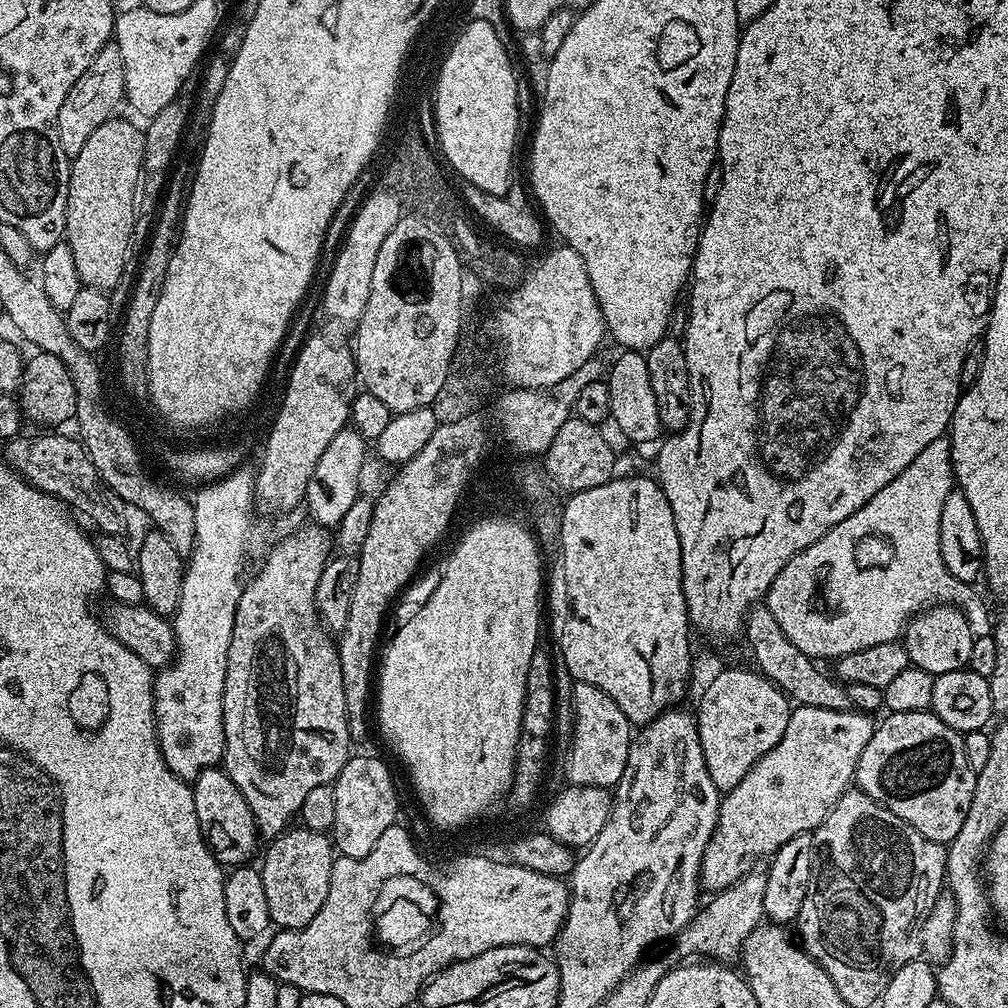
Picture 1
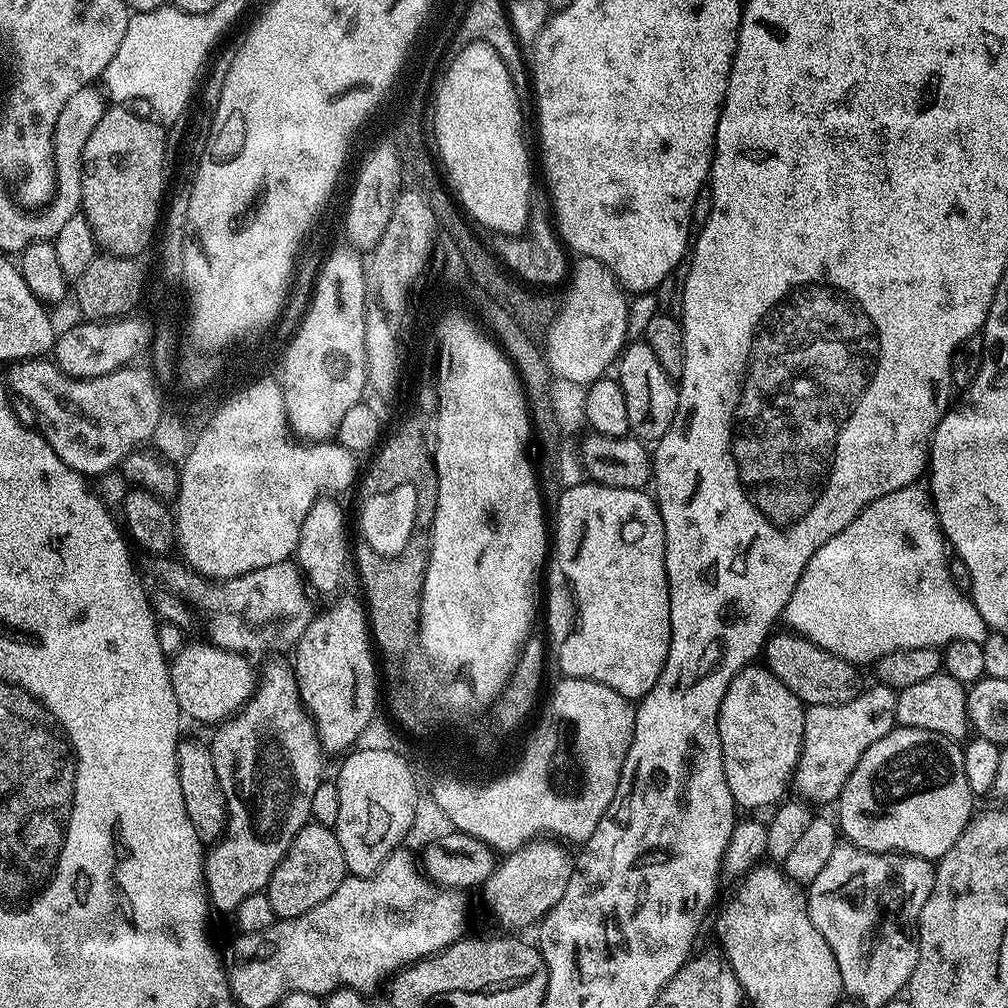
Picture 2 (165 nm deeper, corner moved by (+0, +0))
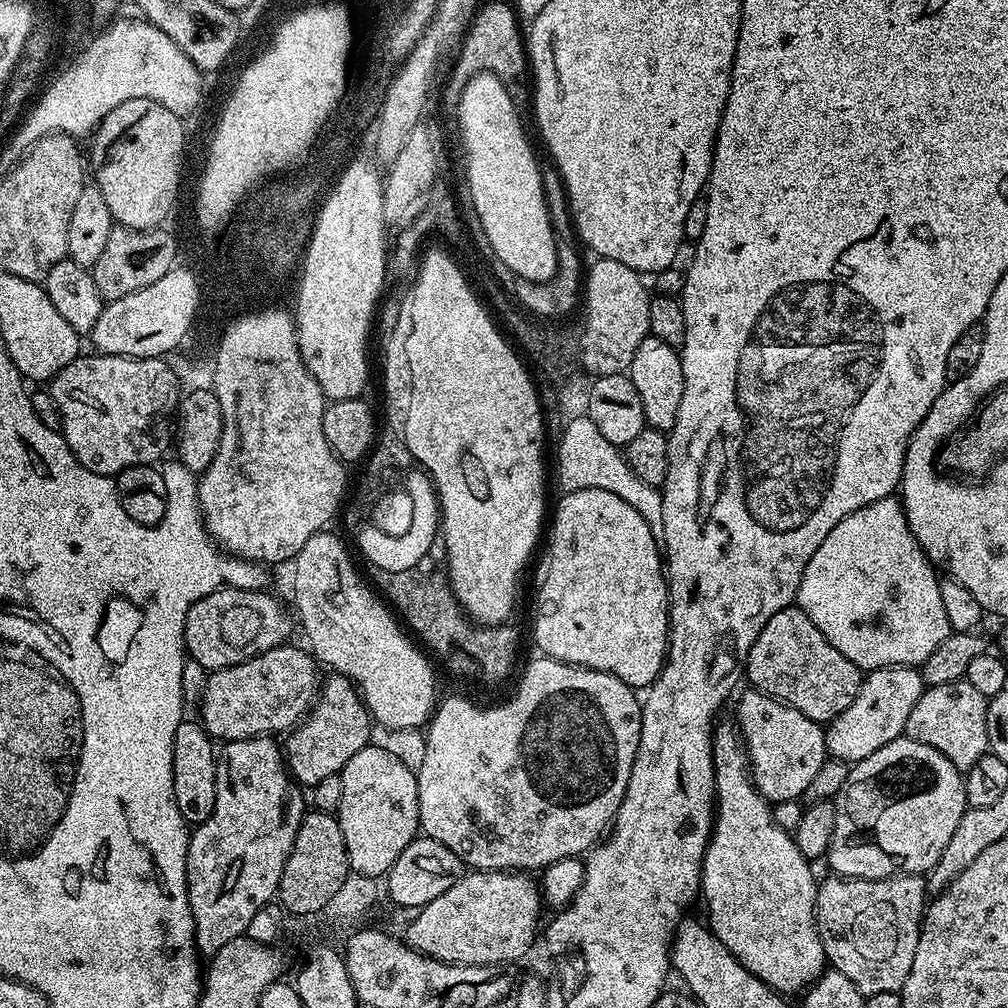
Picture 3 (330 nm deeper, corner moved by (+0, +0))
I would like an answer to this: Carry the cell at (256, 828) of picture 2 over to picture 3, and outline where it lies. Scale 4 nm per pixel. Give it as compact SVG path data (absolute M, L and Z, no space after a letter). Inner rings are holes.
M271 735L255 736L254 738L246 738L245 740L230 740L223 745L222 751L219 753L216 761L216 797L214 798L214 810L212 816L206 818L206 822L195 825L191 829L188 838L188 853L186 854L186 882L188 883L188 905L192 911L194 918L194 926L196 927L196 946L201 953L205 952L205 957L211 958L218 950L222 950L222 946L226 946L226 942L234 942L234 938L245 935L250 926L250 922L254 919L254 914L258 914L258 910L262 910L262 906L273 903L274 897L280 891L280 879L282 878L282 870L286 866L286 858L290 858L290 850L294 846L294 838L300 829L300 823L304 821L306 815L306 796L302 793L301 785L295 783L288 774L288 765L286 763L285 753L275 744Z

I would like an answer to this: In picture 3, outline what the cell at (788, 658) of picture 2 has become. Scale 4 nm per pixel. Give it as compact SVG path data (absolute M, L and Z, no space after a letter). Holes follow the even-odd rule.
M799 606L778 610L762 626L762 634L754 638L754 646L748 651L746 680L752 683L749 685L755 691L794 706L794 710L802 710L806 718L817 720L822 726L838 718L858 698L861 679L862 669L854 666L846 654L838 654Z

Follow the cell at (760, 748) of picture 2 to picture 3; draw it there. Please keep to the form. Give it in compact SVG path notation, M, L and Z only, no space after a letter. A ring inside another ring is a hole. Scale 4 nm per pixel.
M747 691L739 693L735 723L746 749L752 784L772 804L800 800L828 756L824 728L817 720L806 718L802 710L794 710L794 706L784 704L765 692Z

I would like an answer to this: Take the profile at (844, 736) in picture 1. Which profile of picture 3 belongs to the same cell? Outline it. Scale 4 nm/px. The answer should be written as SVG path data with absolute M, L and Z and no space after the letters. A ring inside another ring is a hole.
M915 667L871 669L860 681L858 698L854 698L854 702L850 702L850 706L846 706L838 718L828 721L824 728L828 756L851 766L862 758L870 758L870 754L886 746L886 742L901 739L905 735L906 718L910 718L910 710L914 710L925 687Z

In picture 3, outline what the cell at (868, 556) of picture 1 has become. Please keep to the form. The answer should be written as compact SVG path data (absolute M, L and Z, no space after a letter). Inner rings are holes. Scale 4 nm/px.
M890 495L878 502L870 502L870 506L862 506L862 510L854 510L854 514L842 518L842 522L838 522L838 526L834 526L834 530L830 530L830 534L826 534L822 546L818 546L818 550L814 550L814 558L810 558L810 562L806 562L802 582L796 591L795 603L808 615L810 622L814 622L814 626L818 626L818 630L822 630L822 638L826 638L826 642L830 642L830 646L834 646L834 650L838 650L838 654L846 654L846 658L850 658L850 662L854 662L854 666L858 666L862 670L919 666L926 662L926 658L930 658L930 654L934 654L934 650L938 650L940 643L947 638L949 632L953 631L947 620L946 609L942 606L939 589L941 577L936 576L935 571L937 572L937 569L910 530L904 513L904 505L895 495Z

